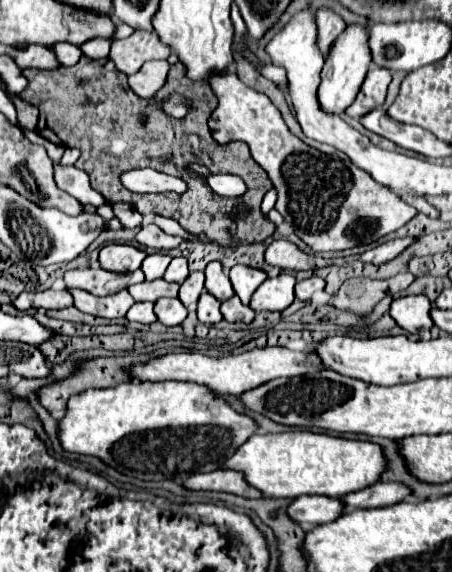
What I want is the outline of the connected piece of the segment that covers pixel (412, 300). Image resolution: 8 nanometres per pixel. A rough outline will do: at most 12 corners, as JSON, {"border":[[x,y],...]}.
{"border":[[423,294],[393,300],[389,314],[409,334],[433,328]]}

